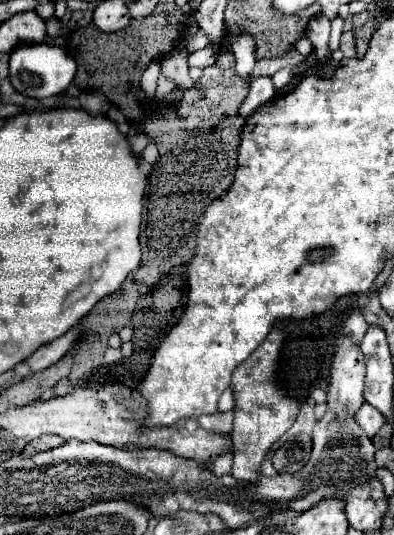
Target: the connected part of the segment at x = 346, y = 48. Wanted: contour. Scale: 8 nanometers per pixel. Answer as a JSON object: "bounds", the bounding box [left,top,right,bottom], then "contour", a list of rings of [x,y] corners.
{"bounds":[340,32,356,58],"contour":[[[344,32],[344,34],[342,34],[340,50],[344,52],[344,56],[346,56],[346,58],[354,58],[354,56],[356,56],[356,42],[354,42],[352,32]]]}

